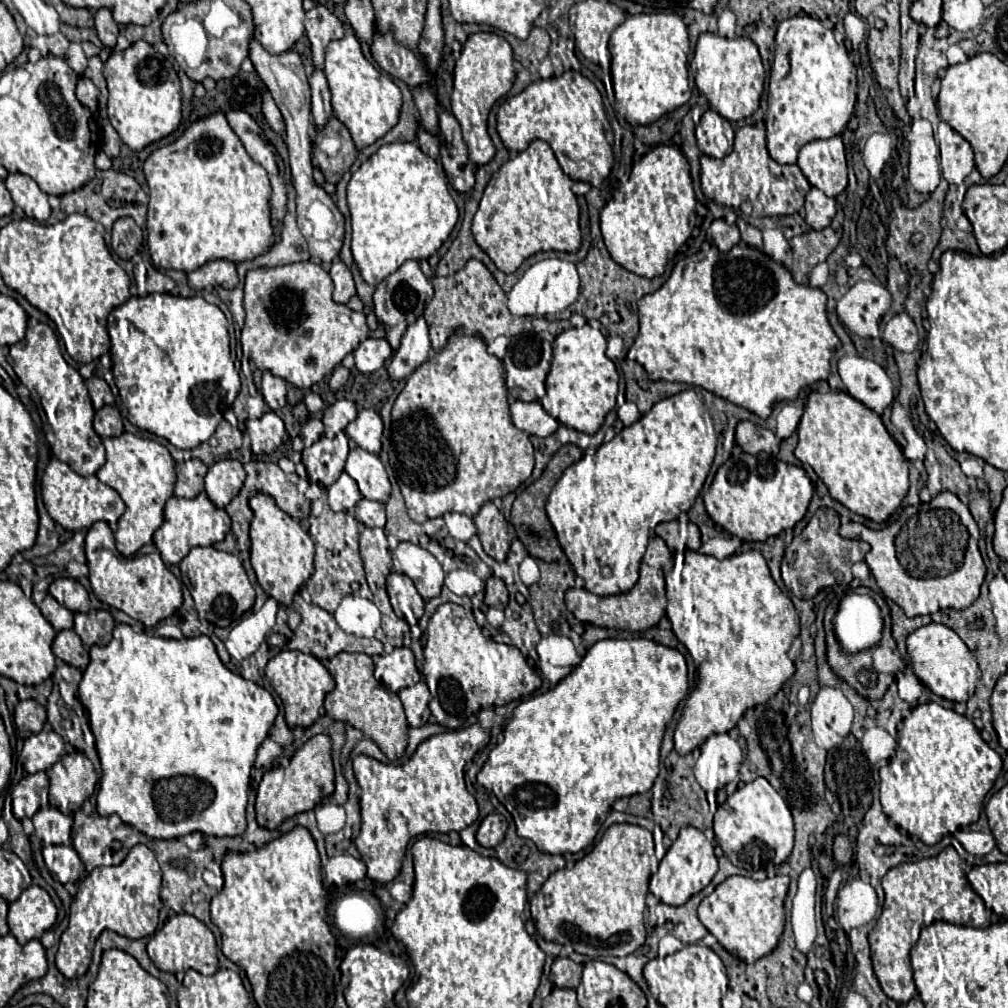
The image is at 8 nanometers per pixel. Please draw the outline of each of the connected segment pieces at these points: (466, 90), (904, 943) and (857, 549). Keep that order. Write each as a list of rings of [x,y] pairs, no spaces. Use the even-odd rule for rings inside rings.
[[[475,32],[463,44],[461,56],[455,64],[455,82],[451,92],[451,112],[457,118],[463,140],[469,148],[469,160],[477,166],[483,166],[493,160],[495,146],[487,134],[487,116],[491,106],[511,90],[515,80],[513,52],[505,38],[491,32]]]
[[[949,846],[933,858],[899,864],[897,868],[891,868],[883,876],[883,890],[885,890],[883,912],[875,922],[873,930],[869,932],[869,944],[873,954],[875,976],[883,992],[899,1004],[909,1002],[917,992],[913,982],[909,952],[915,946],[921,928],[929,924],[927,920],[929,916],[973,928],[983,928],[991,924],[985,904],[981,896],[971,888],[961,863],[965,863],[964,860],[955,852],[953,846]]]
[[[819,508],[805,530],[793,538],[787,546],[783,562],[781,562],[781,576],[787,586],[797,598],[813,598],[821,588],[843,584],[847,586],[853,580],[851,566],[861,562],[867,554],[869,546],[865,548],[859,540],[849,540],[839,534],[839,516],[831,508]]]

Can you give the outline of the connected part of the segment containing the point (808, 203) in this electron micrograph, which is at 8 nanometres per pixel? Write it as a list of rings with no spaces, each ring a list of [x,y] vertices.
[[[811,188],[805,196],[805,222],[815,230],[823,230],[831,224],[833,216],[835,200],[819,192],[819,188]]]

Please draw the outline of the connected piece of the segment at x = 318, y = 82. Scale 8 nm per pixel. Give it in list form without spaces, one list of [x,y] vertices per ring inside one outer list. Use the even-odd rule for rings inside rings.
[[[315,70],[309,76],[309,84],[311,84],[311,110],[313,110],[313,122],[315,128],[325,128],[329,116],[333,114],[331,110],[331,94],[327,88],[327,80],[325,74],[321,70]]]

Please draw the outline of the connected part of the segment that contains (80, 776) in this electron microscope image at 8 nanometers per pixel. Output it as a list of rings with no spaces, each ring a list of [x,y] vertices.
[[[83,752],[63,756],[57,766],[47,770],[47,776],[51,782],[49,804],[63,814],[75,814],[97,786],[93,764]]]

